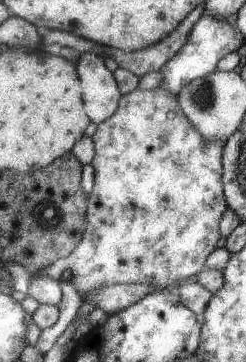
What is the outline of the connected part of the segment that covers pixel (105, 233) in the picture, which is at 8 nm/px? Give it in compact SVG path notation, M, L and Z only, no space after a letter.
M162 86L150 91L137 88L133 92L122 95L117 112L97 126L92 139L96 146L96 155L92 162L96 168L96 183L88 196L87 226L83 240L69 256L61 257L58 261L46 267L45 270L39 270L39 272L31 274L30 282L41 275L47 275L56 281L60 281L61 274L65 270L70 270L72 275L69 279L80 295L100 287L113 285L138 285L145 283L157 288L168 288L169 285L177 286L177 284L188 280L189 277L198 275L203 271L206 260L217 248L217 242L219 242L219 237L221 236L220 222L226 216L227 210L230 209L222 179L224 173L224 146L218 142L207 142L204 136L194 127L190 118L187 118L177 96L172 96Z

